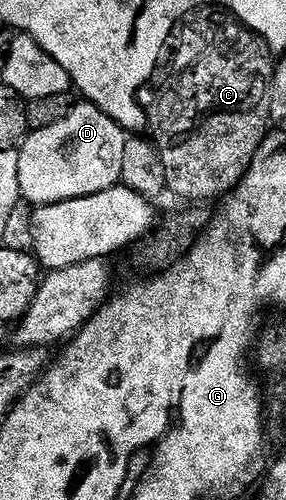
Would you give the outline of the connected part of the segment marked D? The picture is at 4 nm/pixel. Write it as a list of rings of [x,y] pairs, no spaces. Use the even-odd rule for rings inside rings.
[[[85,100],[79,101],[73,108],[72,112],[68,112],[68,116],[64,116],[64,120],[60,120],[57,124],[48,124],[48,128],[40,128],[39,130],[30,130],[25,138],[20,143],[18,150],[18,159],[20,160],[20,192],[23,199],[28,203],[31,202],[31,207],[47,206],[48,204],[56,204],[57,202],[67,202],[73,198],[83,198],[84,196],[92,196],[96,192],[104,192],[108,188],[119,185],[124,172],[124,144],[126,143],[128,134],[123,127],[116,124],[114,118],[106,115],[104,110],[95,106],[93,102]]]

